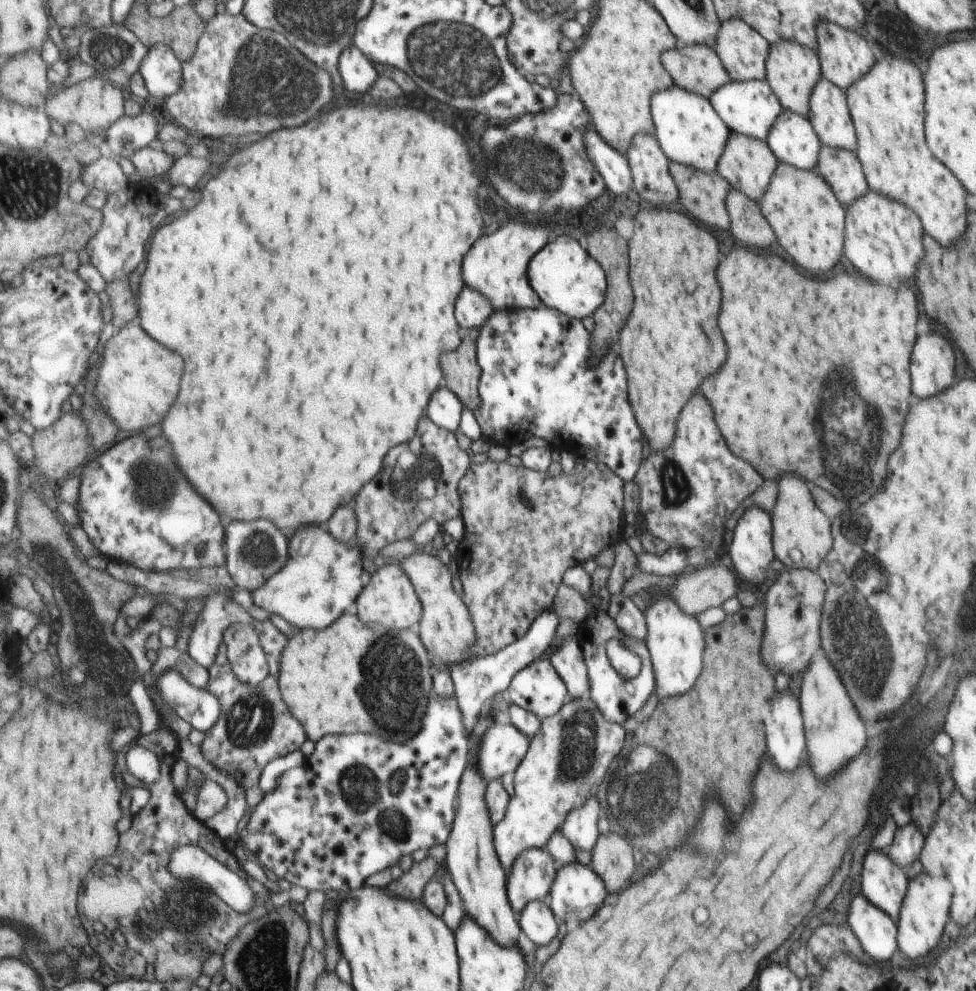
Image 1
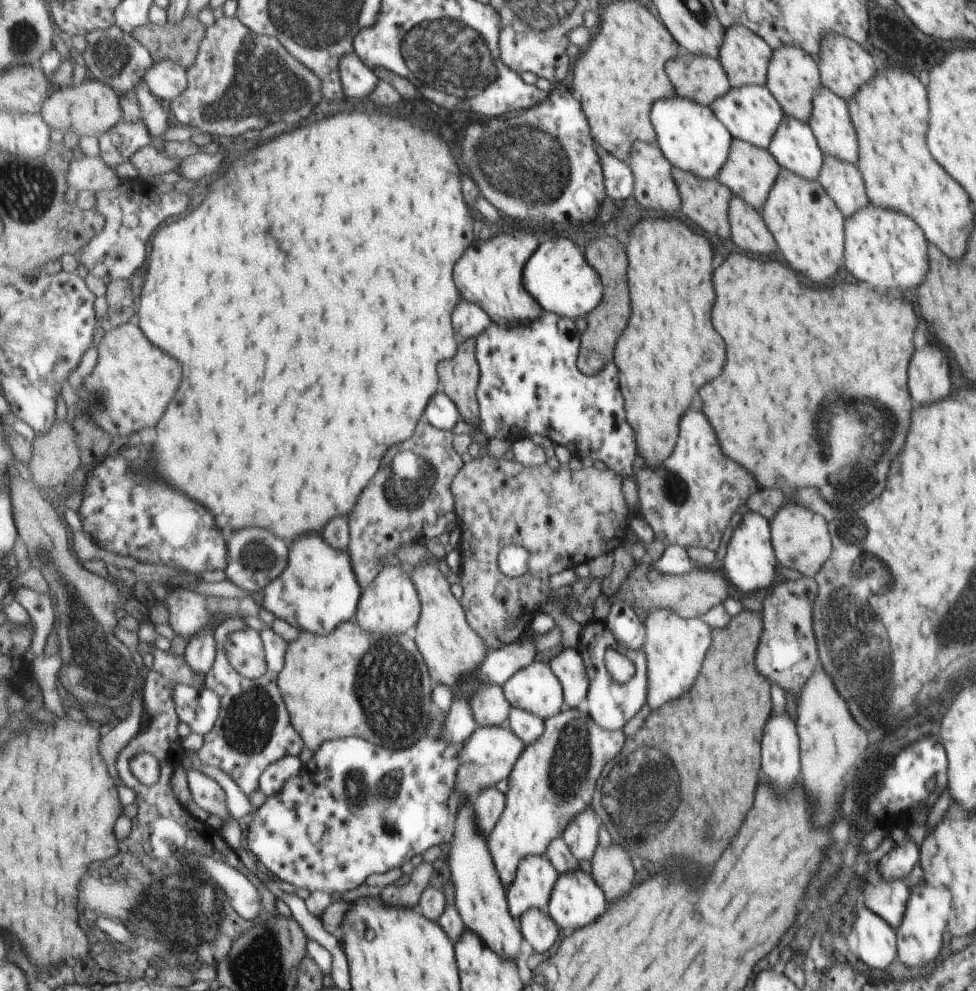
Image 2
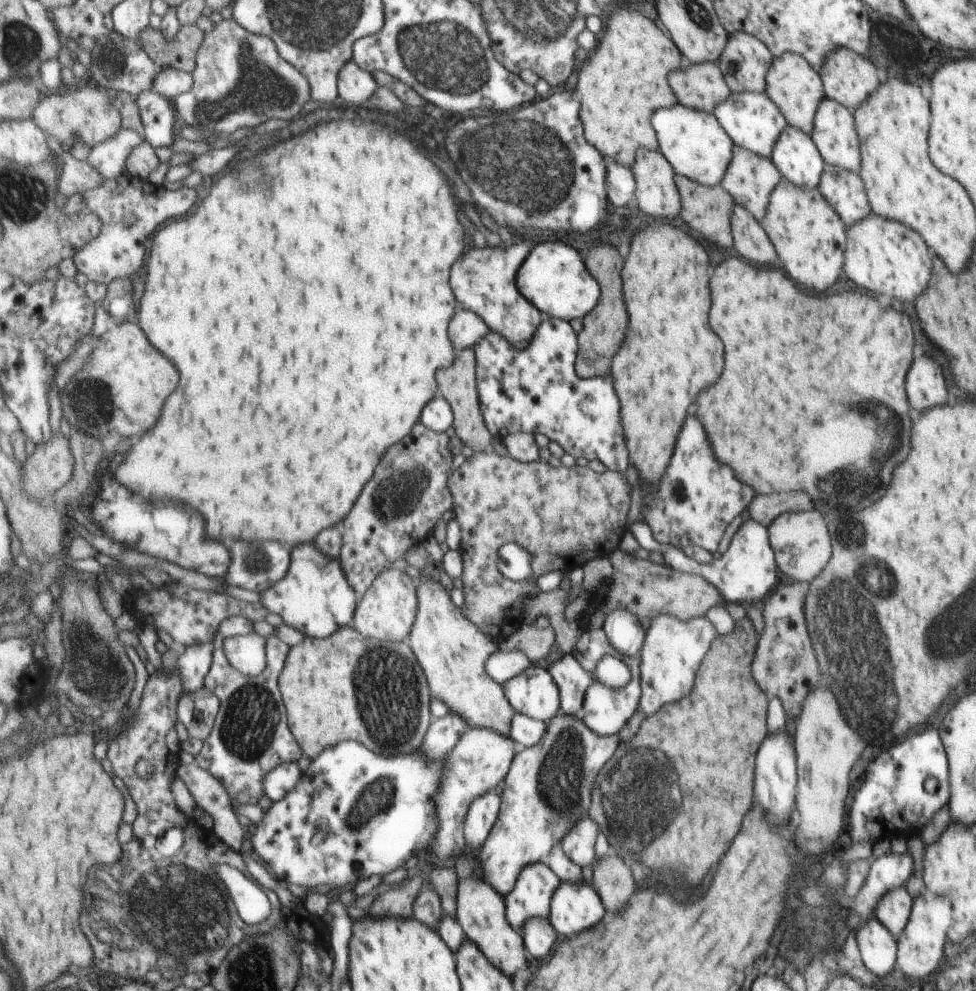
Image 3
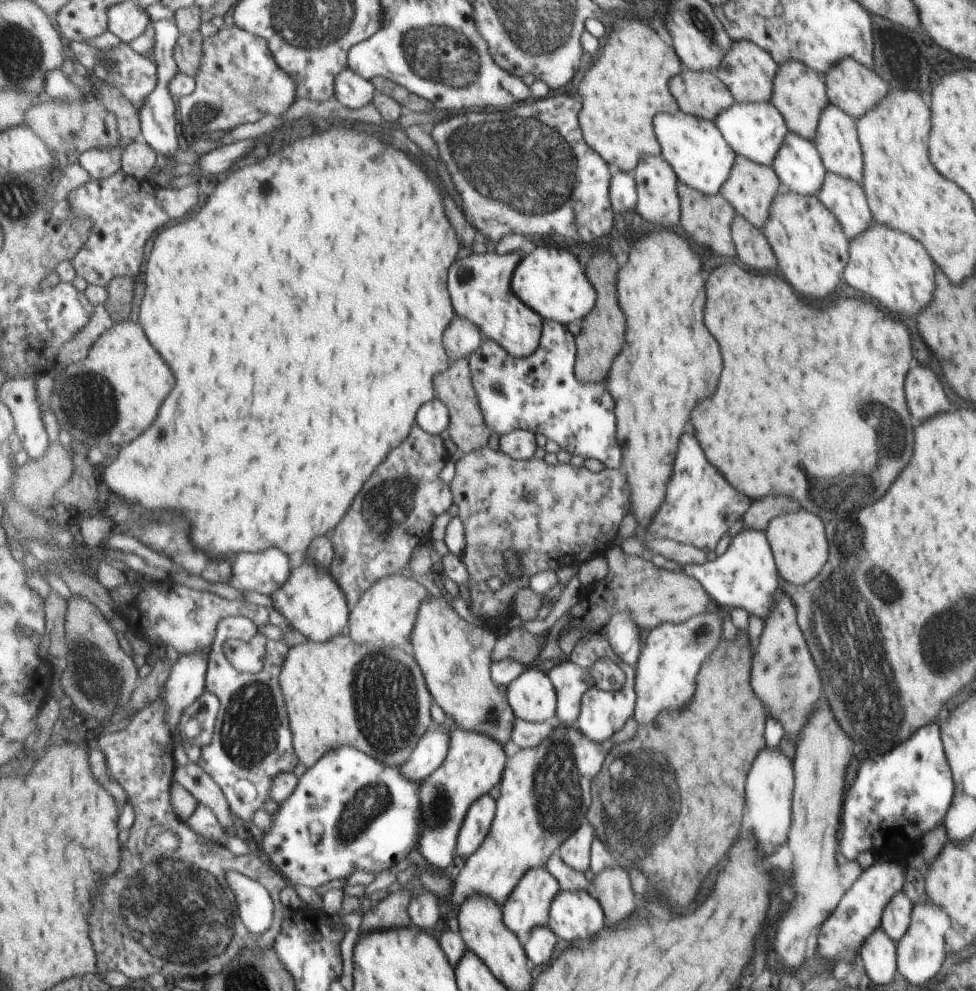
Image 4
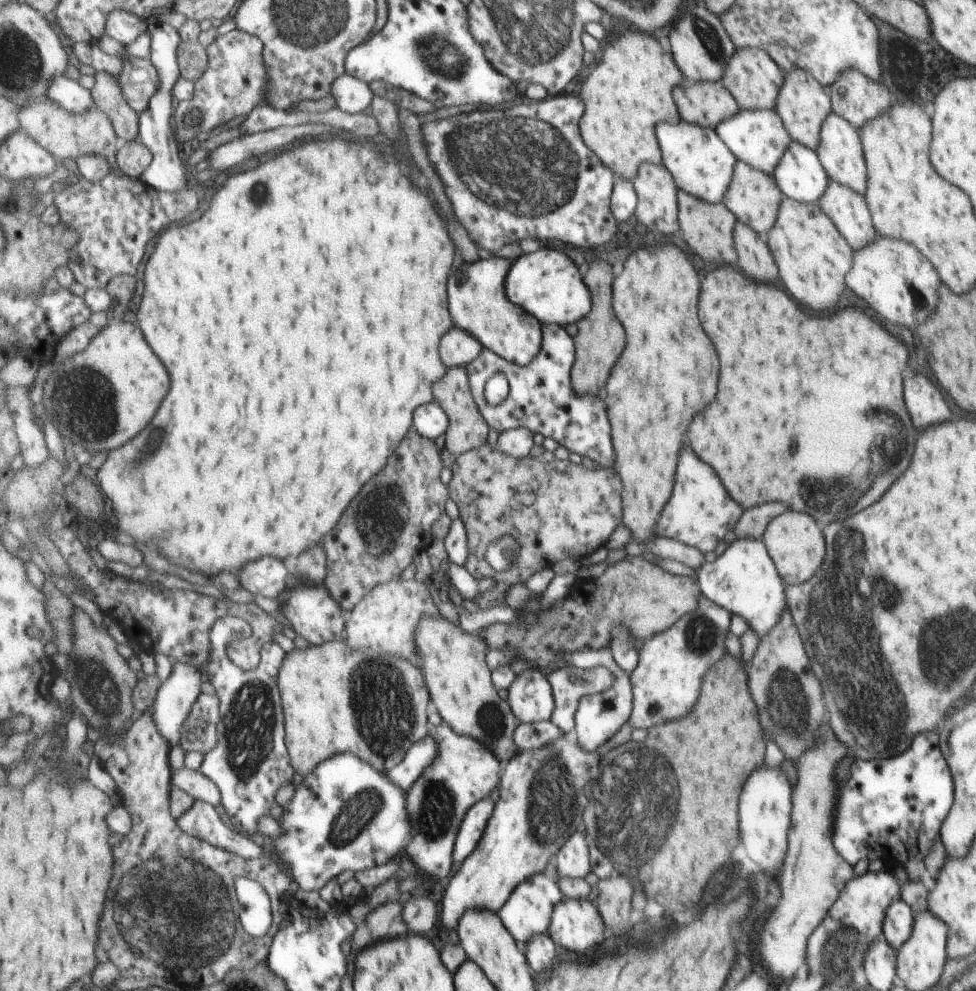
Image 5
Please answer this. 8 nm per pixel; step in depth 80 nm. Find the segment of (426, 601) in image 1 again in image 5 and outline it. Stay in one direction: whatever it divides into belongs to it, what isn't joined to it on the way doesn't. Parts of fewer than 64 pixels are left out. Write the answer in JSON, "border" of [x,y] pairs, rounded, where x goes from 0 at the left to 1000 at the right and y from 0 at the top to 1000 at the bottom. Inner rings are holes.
{"border":[[[440,621],[433,623],[428,632],[426,649],[443,708],[456,729],[470,741],[490,745],[509,761],[515,771],[522,770],[533,759],[527,741],[534,729],[517,699],[508,693],[504,685],[505,676],[500,669],[503,655],[499,648],[491,639],[476,638],[473,632],[453,621]]]}

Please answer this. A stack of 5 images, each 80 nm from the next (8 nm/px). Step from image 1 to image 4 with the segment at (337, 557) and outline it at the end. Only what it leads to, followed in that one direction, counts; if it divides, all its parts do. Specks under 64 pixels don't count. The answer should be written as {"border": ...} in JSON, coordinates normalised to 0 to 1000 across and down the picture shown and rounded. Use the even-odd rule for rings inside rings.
{"border":[[[310,561],[309,568],[299,573],[298,582],[278,601],[281,621],[309,639],[317,647],[335,648],[349,639],[355,639],[361,614],[350,591],[337,573],[329,572],[323,564]]]}

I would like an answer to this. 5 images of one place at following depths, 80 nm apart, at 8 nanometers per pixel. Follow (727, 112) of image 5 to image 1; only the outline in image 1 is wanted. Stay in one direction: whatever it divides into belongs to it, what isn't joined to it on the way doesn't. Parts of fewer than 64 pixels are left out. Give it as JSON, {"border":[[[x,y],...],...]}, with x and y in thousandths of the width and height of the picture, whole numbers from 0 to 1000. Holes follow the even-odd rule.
{"border":[[[720,44],[685,48],[685,52],[677,57],[676,63],[681,63],[680,71],[690,75],[689,86],[722,101],[748,82],[737,57]]]}

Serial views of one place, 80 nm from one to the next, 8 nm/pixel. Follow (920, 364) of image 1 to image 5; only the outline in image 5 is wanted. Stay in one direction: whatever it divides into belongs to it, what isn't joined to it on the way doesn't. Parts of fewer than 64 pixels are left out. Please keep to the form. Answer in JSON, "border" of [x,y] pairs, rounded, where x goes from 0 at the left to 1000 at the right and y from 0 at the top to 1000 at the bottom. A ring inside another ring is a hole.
{"border":[[[931,375],[931,381],[927,381],[927,410],[931,410],[931,422],[935,422],[938,432],[948,432],[974,420],[968,402],[946,377]]]}

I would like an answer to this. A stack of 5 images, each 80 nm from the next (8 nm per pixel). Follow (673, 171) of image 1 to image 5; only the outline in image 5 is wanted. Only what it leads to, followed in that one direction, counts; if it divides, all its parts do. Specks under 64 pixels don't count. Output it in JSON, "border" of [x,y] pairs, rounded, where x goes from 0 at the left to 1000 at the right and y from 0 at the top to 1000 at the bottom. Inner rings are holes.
{"border":[[[698,190],[693,192],[693,203],[695,206],[695,231],[698,232],[698,238],[706,250],[714,258],[718,258],[718,262],[722,256],[722,262],[728,262],[728,264],[745,264],[745,266],[754,264],[754,250],[751,250],[750,241],[751,226],[754,224],[750,213],[741,204],[723,205]]]}

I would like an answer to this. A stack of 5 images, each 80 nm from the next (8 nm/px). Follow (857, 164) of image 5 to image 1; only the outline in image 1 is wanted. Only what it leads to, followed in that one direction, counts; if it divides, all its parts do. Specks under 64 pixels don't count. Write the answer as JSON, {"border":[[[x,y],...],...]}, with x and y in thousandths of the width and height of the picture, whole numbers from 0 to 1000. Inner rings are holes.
{"border":[[[841,79],[833,87],[828,105],[826,119],[841,147],[877,155],[877,133],[872,113],[868,113],[869,105],[866,105],[864,91]]]}

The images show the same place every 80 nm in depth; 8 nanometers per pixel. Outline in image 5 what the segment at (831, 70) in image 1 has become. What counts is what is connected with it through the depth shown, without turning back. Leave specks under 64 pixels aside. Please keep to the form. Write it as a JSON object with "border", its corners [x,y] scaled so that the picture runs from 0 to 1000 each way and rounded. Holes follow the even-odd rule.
{"border":[[[866,70],[849,86],[853,114],[862,116],[874,127],[884,127],[894,118],[906,114],[911,107],[911,93],[878,70]]]}

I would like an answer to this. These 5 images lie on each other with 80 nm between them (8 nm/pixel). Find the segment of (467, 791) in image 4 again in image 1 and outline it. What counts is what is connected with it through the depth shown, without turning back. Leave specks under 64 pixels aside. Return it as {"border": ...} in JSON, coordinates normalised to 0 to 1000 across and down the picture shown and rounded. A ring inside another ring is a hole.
{"border":[[[524,728],[505,730],[503,735],[497,739],[493,757],[491,757],[491,777],[499,785],[499,789],[513,787],[513,784],[522,779],[528,780],[542,760],[544,749],[545,747],[540,745],[534,737],[530,737]]]}

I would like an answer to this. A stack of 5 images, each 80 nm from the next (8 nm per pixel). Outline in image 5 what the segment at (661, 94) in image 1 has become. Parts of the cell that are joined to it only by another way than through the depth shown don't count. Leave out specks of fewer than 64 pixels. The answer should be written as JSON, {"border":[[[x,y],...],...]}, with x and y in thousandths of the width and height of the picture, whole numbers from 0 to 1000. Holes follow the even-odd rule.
{"border":[[[697,120],[693,124],[677,123],[673,127],[677,165],[689,176],[695,190],[723,205],[737,205],[750,179],[754,162],[750,152],[732,130]]]}

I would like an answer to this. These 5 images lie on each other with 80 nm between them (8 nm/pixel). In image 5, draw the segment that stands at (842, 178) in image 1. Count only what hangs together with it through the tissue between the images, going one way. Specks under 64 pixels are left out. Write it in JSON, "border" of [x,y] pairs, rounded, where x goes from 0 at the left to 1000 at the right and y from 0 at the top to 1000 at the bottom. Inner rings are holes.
{"border":[[[849,183],[849,192],[845,200],[836,204],[843,216],[846,216],[874,252],[882,250],[894,242],[897,231],[885,201],[885,197]]]}

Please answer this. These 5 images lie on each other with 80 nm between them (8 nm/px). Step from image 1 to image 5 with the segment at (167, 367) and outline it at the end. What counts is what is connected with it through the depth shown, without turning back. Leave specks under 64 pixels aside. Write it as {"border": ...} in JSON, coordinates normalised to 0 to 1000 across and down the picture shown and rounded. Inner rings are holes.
{"border":[[[121,321],[114,324],[93,344],[87,355],[74,359],[61,369],[54,369],[53,375],[46,392],[50,425],[54,424],[54,429],[65,442],[91,452],[94,457],[124,453],[138,443],[144,434],[153,430],[175,392],[173,375],[163,359],[157,355],[157,350],[153,349],[148,333],[142,328],[138,329]]]}

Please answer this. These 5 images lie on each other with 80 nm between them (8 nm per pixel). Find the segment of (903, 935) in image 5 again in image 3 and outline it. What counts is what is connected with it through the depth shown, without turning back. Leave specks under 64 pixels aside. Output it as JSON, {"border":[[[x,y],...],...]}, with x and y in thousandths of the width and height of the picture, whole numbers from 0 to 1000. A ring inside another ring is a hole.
{"border":[[[926,894],[911,899],[893,918],[894,924],[918,947],[929,930],[934,906]]]}

